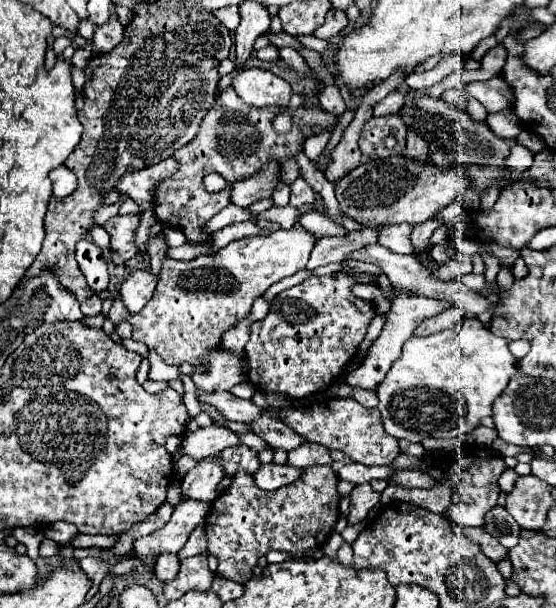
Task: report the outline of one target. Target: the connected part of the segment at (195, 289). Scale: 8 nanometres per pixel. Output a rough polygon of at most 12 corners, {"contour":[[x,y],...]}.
{"contour":[[300,223],[162,263],[136,315],[108,319],[168,365],[220,347],[272,283],[306,267]]}

